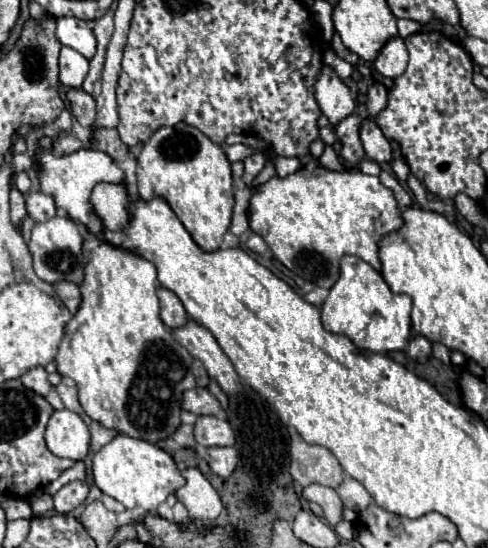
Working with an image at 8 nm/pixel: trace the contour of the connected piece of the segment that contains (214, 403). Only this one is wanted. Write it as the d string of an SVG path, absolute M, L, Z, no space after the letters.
M195 387L185 391L181 407L195 415L215 415L219 411L219 401L203 387Z

